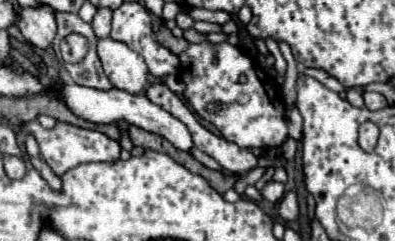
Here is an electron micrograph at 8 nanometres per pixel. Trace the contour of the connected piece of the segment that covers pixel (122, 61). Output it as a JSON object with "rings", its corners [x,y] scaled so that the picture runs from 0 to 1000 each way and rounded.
{"rings":[[[278,154],[248,170],[248,237],[278,344],[324,386],[365,386],[375,353],[375,278],[365,245],[324,187]]]}

